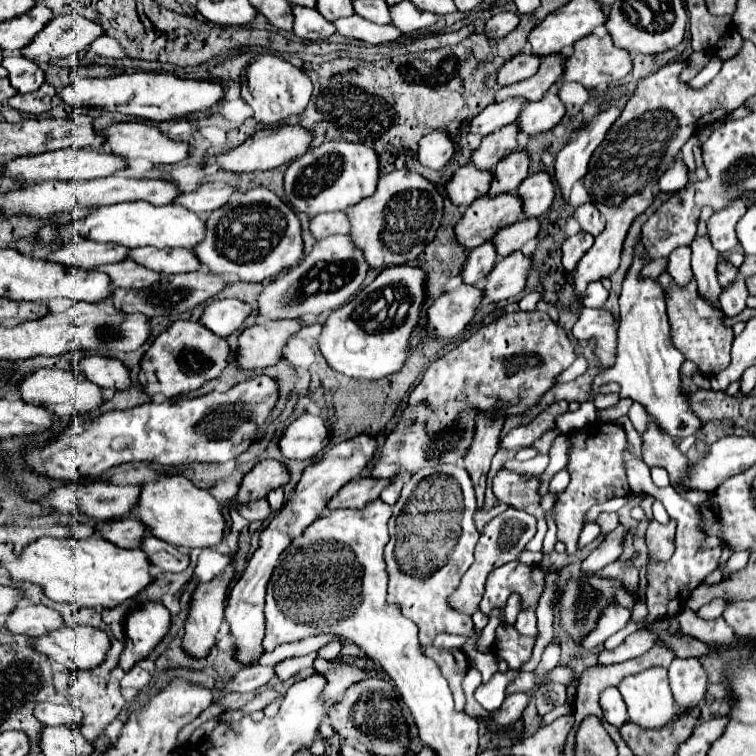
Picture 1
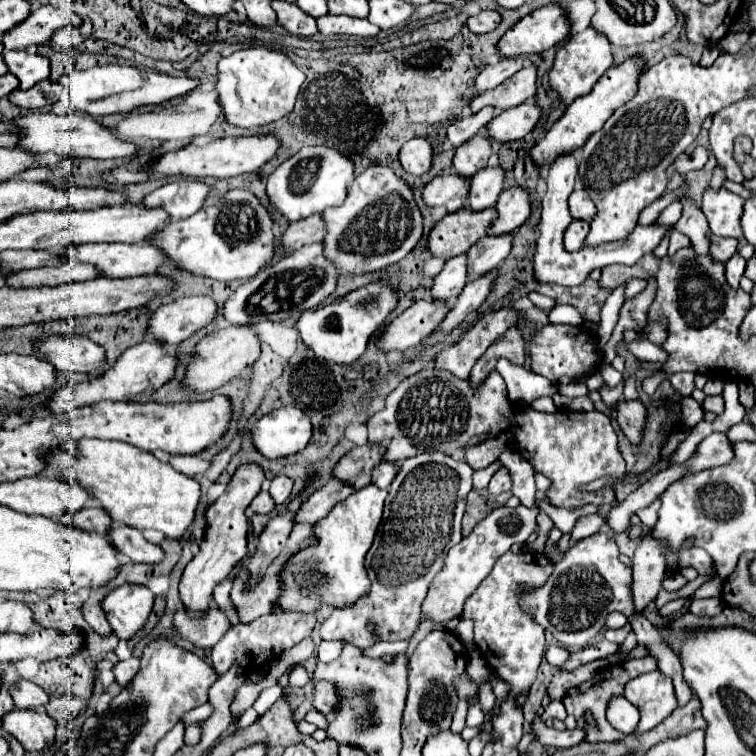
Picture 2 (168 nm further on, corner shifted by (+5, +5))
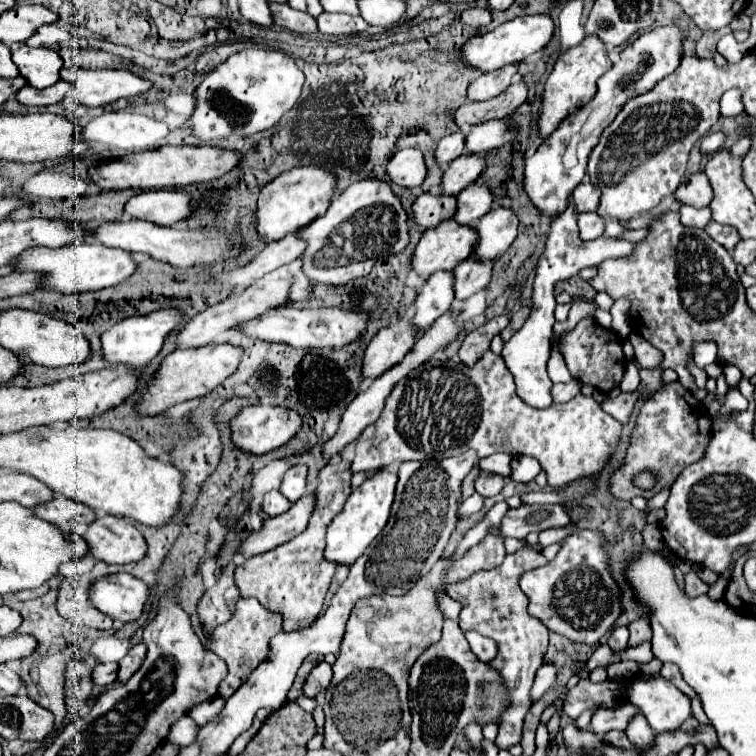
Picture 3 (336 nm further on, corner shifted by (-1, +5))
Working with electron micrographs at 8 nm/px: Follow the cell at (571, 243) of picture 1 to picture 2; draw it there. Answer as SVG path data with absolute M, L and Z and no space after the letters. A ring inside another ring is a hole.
M573 221L565 231L565 249L579 251L589 233L589 221Z

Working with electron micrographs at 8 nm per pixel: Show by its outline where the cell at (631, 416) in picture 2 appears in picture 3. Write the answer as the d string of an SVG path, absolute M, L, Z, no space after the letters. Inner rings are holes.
M619 393L617 397L607 397L601 401L601 409L609 415L613 415L619 423L627 423L629 421L629 415L633 411L633 405L637 401L639 393Z

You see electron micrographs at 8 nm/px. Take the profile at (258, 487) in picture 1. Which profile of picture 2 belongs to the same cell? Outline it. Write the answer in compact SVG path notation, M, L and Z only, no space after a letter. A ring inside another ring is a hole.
M245 463L245 465L237 467L225 493L207 509L205 539L199 545L199 553L185 567L181 583L179 583L181 601L185 605L185 611L193 619L203 617L203 613L209 609L209 605L213 601L213 589L223 579L227 579L227 575L233 571L233 567L247 555L247 529L249 529L249 525L247 525L247 517L243 511L253 501L253 497L261 491L263 481L265 481L265 471L255 463Z

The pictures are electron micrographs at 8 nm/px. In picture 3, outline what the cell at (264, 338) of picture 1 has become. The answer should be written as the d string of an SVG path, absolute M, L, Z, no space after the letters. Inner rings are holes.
M227 343L205 345L199 349L177 349L169 353L161 361L161 367L155 371L155 375L147 381L147 391L139 397L135 411L139 415L153 417L163 413L171 405L211 393L223 379L227 379L235 371L235 365L239 365L241 355L243 351L239 347L233 347Z

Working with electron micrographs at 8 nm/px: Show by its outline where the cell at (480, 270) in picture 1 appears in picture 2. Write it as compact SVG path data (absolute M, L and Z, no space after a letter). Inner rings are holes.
M467 253L449 259L443 271L433 279L433 297L443 301L453 301L455 297L459 297L467 283L467 269Z

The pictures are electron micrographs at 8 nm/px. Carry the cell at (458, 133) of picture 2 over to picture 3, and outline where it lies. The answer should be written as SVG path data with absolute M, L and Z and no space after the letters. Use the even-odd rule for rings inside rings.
M453 133L443 137L435 149L435 161L439 163L441 169L445 169L459 155L463 155L463 133Z

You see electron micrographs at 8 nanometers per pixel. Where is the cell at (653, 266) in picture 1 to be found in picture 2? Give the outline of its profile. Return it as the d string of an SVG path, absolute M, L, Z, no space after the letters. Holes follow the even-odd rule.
M627 283L619 285L617 289L613 289L611 295L607 297L603 309L601 309L601 323L599 323L599 329L597 329L597 344L601 346L609 341L609 337L613 333L619 309L621 309L621 305L625 301L625 287L627 287Z

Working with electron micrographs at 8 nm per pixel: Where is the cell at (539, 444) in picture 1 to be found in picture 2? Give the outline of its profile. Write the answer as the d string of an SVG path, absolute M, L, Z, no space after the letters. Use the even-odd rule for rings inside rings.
M423 369L405 381L387 397L385 409L369 421L369 441L385 443L385 461L403 461L425 451L453 453L463 449L469 437L483 431L509 433L513 447L519 449L533 469L551 479L547 499L555 507L579 507L585 503L613 505L615 489L605 487L597 493L583 493L581 485L601 477L621 479L627 475L625 461L617 449L617 435L611 419L601 411L559 411L555 415L535 411L527 405L511 403L505 395L503 377L493 371L483 385L471 389L467 381L457 381L451 373Z

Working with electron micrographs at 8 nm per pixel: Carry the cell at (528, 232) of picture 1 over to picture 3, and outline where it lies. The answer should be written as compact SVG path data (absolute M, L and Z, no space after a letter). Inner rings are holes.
M465 259L463 263L459 263L453 269L453 277L455 277L455 299L467 299L471 295L475 295L477 291L485 289L491 281L491 263L475 263L469 259Z

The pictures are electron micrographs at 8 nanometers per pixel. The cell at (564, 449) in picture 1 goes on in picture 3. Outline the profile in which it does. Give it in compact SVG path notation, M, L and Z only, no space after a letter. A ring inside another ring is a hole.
M567 527L567 529L549 529L549 531L539 533L539 547L545 549L551 543L559 543L567 533L571 533L571 527Z

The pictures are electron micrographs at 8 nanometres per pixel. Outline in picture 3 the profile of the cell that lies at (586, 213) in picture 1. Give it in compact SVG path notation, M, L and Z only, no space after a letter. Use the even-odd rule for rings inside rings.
M579 183L575 187L575 191L573 191L573 201L575 201L579 213L597 211L599 197L601 197L601 191L595 185L591 185L591 183Z

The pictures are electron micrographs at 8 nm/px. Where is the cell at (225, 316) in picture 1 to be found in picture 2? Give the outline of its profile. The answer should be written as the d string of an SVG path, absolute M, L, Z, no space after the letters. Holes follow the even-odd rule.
M207 295L183 297L161 305L149 317L149 333L161 343L177 345L217 319L217 303Z

